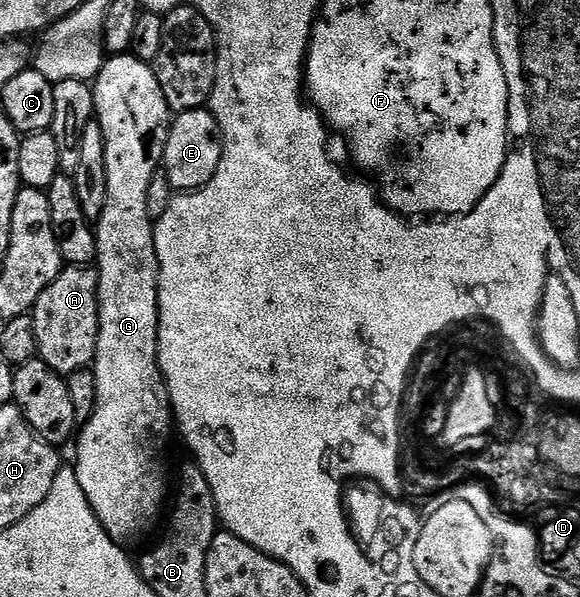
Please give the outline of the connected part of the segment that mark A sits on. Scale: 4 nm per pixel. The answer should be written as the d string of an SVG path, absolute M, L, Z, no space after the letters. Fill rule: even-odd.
M65 265L50 288L38 296L30 317L34 324L36 353L54 372L70 375L95 363L100 331L100 276L87 266Z

